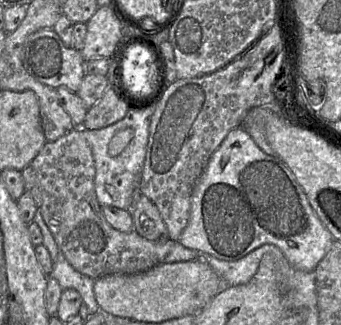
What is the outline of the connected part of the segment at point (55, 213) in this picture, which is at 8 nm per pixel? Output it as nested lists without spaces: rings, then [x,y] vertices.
[[[75,127],[68,134],[54,142],[44,144],[39,154],[30,164],[38,178],[42,193],[40,210],[45,224],[54,237],[59,250],[69,264],[78,272],[96,280],[112,274],[137,274],[164,263],[175,241],[169,239],[165,243],[155,243],[140,236],[135,230],[121,232],[113,228],[102,213],[95,193],[95,164],[91,147],[84,138],[84,127]]]

